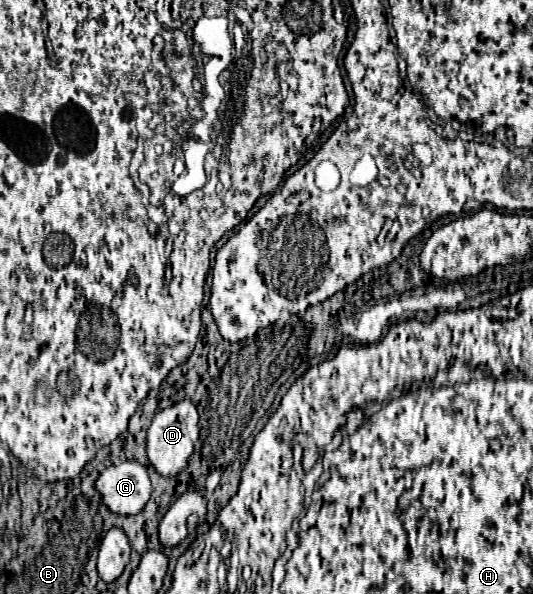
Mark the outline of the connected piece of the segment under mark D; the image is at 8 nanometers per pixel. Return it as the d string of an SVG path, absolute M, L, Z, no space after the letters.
M181 400L171 408L155 414L151 426L147 428L147 456L153 468L161 476L175 476L187 468L189 456L193 454L193 442L199 438L199 414L191 400Z

